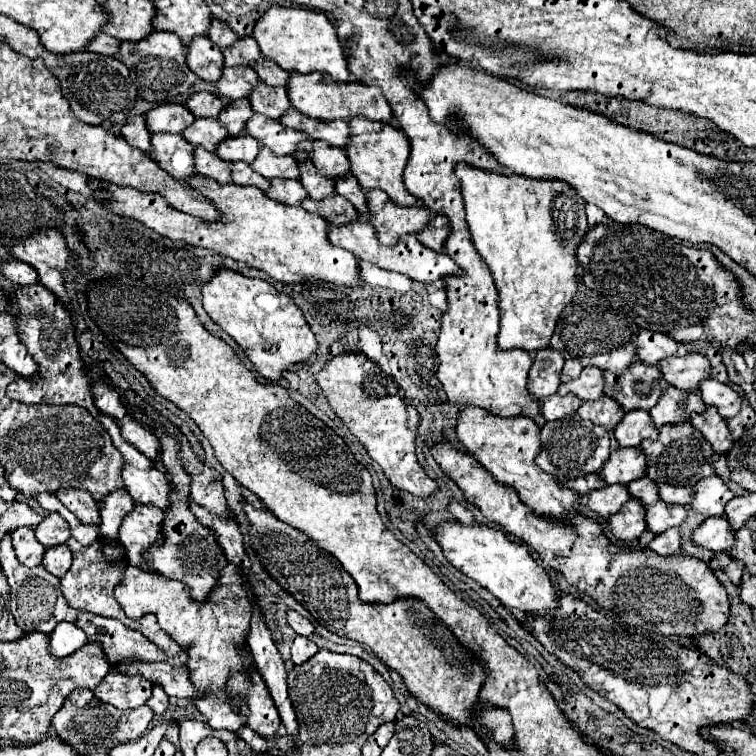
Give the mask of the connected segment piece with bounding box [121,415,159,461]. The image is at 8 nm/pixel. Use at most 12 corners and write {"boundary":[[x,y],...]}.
{"boundary":[[133,417],[121,423],[121,433],[151,461],[159,439]]}

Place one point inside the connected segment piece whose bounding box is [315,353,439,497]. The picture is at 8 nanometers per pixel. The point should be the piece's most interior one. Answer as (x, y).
(362, 395)

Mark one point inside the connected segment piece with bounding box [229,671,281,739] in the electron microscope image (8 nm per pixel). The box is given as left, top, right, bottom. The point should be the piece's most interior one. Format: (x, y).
(262, 717)

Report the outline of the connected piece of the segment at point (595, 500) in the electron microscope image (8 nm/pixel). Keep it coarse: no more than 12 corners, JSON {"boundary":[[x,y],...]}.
{"boundary":[[627,485],[589,493],[585,505],[607,519],[631,497]]}

